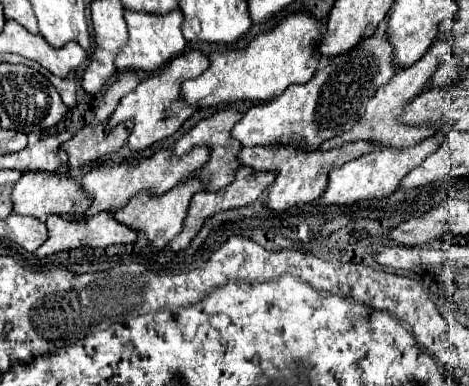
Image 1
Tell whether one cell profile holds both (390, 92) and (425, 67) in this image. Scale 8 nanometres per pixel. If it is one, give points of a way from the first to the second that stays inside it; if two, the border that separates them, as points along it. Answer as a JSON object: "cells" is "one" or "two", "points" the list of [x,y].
{"cells":"one","points":[[408,77]]}

